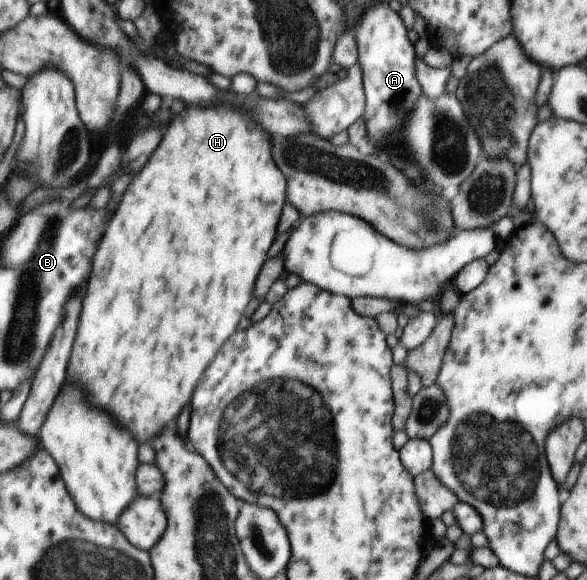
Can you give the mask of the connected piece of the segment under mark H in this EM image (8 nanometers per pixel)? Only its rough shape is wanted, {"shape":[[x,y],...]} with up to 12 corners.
{"shape":[[189,108],[101,240],[67,382],[139,442],[237,332],[288,179]]}

